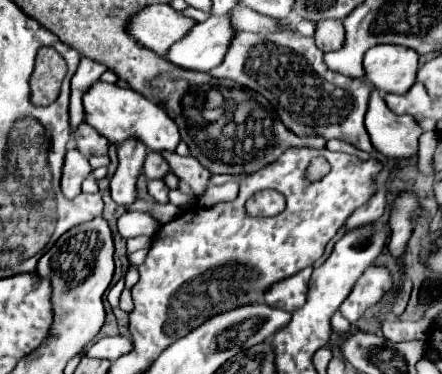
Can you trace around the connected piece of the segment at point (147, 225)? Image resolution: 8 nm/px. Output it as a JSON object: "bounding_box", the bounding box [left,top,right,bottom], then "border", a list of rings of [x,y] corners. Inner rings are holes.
{"bounding_box":[117,211,157,239],"border":[[[127,211],[117,219],[117,227],[119,227],[119,235],[123,239],[129,237],[137,237],[137,235],[155,235],[157,231],[157,223],[149,213],[143,211]]]}

